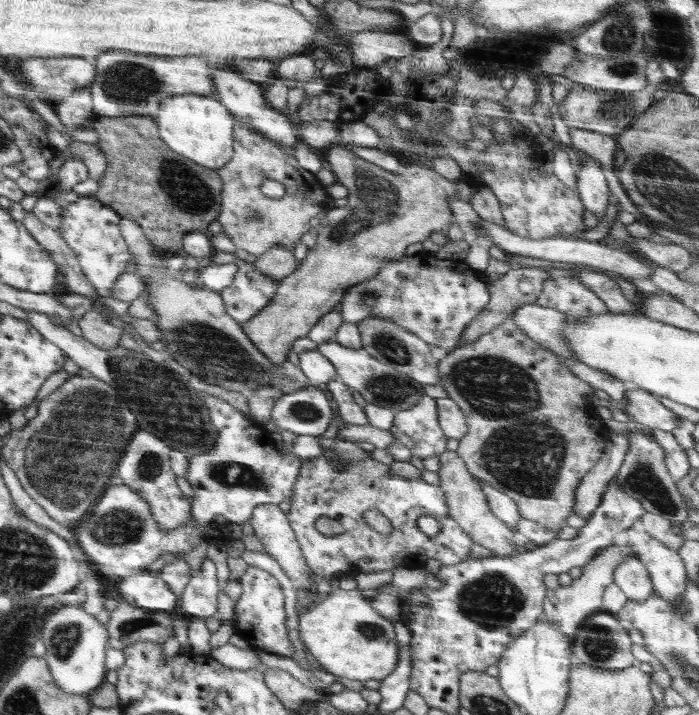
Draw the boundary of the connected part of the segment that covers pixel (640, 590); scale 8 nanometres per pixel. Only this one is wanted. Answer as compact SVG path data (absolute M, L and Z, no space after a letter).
M636 557L624 559L613 574L616 584L628 600L641 601L655 593L648 570Z

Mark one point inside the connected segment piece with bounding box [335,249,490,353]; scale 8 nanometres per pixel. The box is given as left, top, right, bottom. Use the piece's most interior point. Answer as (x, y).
(435, 299)

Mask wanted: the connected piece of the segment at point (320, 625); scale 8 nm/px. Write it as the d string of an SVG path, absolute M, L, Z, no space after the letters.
M356 589L333 590L324 601L315 602L307 612L300 614L299 637L309 656L318 661L320 668L350 680L381 681L396 668L399 661L399 646L393 621L380 616L370 606L370 599L362 596Z

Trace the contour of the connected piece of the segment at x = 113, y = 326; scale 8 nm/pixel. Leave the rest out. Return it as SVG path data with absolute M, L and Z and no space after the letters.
M90 309L78 322L83 338L102 350L119 347L119 339L124 333L121 325L109 320L106 316Z

